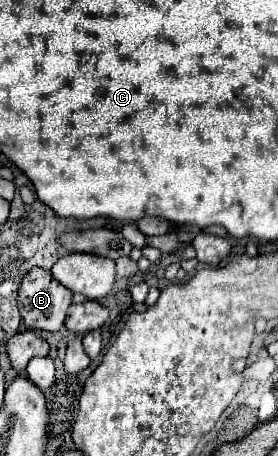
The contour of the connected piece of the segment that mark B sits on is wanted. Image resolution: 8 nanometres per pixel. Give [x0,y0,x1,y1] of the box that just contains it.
[18,267,72,333]

